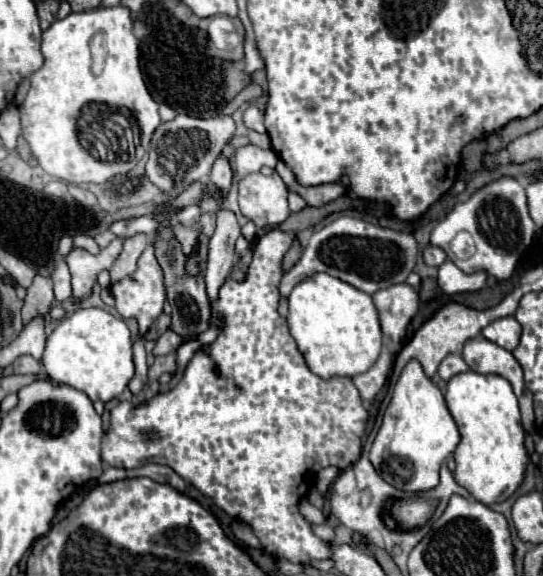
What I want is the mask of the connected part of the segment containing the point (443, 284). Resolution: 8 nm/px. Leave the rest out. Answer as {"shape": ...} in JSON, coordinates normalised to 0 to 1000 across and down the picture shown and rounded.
{"shape":[[[820,453],[808,464],[805,491],[816,509],[823,512],[842,512],[842,509],[867,509],[882,505],[897,491],[897,474],[893,470],[875,470],[875,474],[853,474],[834,453]]]}

